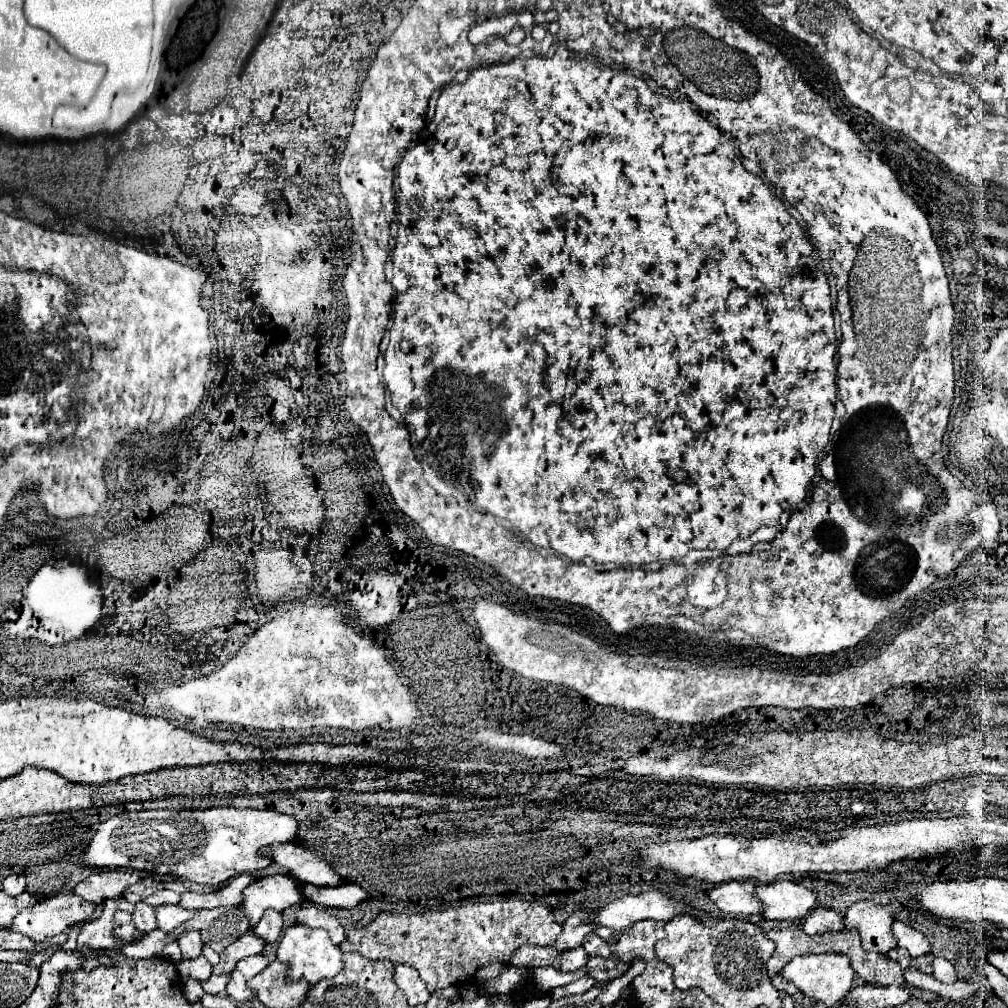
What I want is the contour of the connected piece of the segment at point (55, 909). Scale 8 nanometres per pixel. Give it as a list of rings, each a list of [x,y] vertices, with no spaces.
[[[63,892],[59,896],[47,898],[41,904],[25,908],[11,924],[9,930],[23,932],[35,942],[63,932],[67,926],[77,922],[89,922],[95,912],[93,902],[77,896],[75,892]]]

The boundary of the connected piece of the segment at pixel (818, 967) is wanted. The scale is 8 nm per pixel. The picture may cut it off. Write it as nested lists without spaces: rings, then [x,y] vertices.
[[[827,952],[827,954],[809,954],[809,956],[795,956],[785,968],[783,974],[809,998],[815,998],[819,1002],[825,1002],[827,1006],[841,1004],[847,996],[847,992],[853,986],[853,968],[849,964],[849,958],[845,954]]]

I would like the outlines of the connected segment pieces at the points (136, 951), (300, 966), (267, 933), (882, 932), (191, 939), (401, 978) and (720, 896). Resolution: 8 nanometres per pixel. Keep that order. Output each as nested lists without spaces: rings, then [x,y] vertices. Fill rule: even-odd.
[[[153,930],[149,936],[121,948],[121,952],[129,958],[157,958],[157,956],[161,956],[163,948],[173,940],[175,940],[173,936],[169,936],[161,930]]]
[[[295,924],[283,932],[283,938],[279,942],[277,960],[291,966],[289,978],[291,980],[307,980],[309,984],[317,984],[323,978],[333,978],[343,968],[343,952],[339,946],[335,946],[323,928],[309,928],[305,924]]]
[[[269,910],[269,912],[265,912],[265,916],[257,922],[257,926],[253,928],[253,934],[255,934],[255,936],[261,936],[261,938],[267,940],[267,942],[275,942],[275,940],[279,938],[281,930],[283,930],[281,912]]]
[[[855,902],[845,912],[845,928],[857,930],[861,936],[861,944],[869,952],[887,954],[897,946],[897,940],[891,932],[893,914],[885,910],[879,902]]]
[[[191,930],[191,932],[183,932],[179,938],[177,938],[177,944],[183,952],[183,958],[197,958],[201,954],[201,948],[203,948],[203,940],[201,940],[201,934]]]
[[[397,964],[395,966],[395,984],[403,990],[403,994],[407,996],[409,1006],[419,1006],[425,1004],[429,1000],[429,990],[425,986],[425,982],[419,978],[417,970],[407,966],[407,964]]]
[[[749,880],[723,882],[713,886],[707,894],[725,914],[761,914],[761,902],[755,898],[755,884]]]

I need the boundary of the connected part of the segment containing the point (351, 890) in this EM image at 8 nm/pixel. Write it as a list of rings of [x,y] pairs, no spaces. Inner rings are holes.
[[[341,884],[341,886],[303,886],[303,894],[309,902],[321,906],[337,906],[337,908],[355,908],[363,900],[369,898],[369,892],[359,888],[357,884]]]

